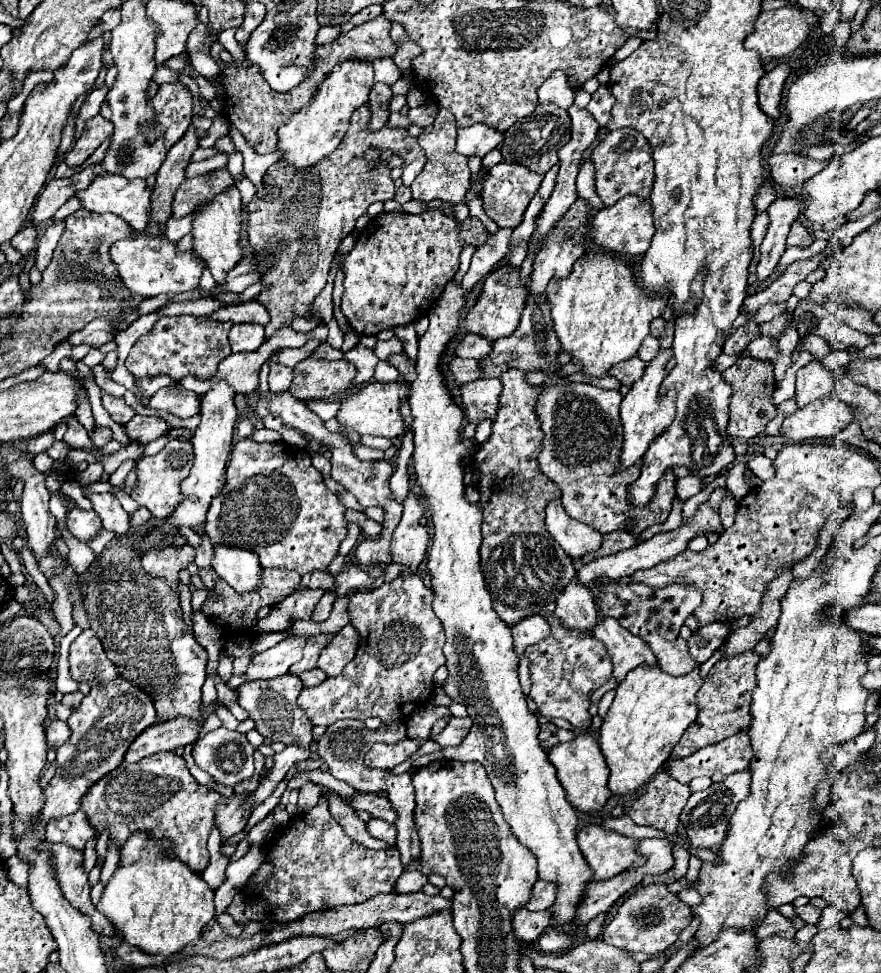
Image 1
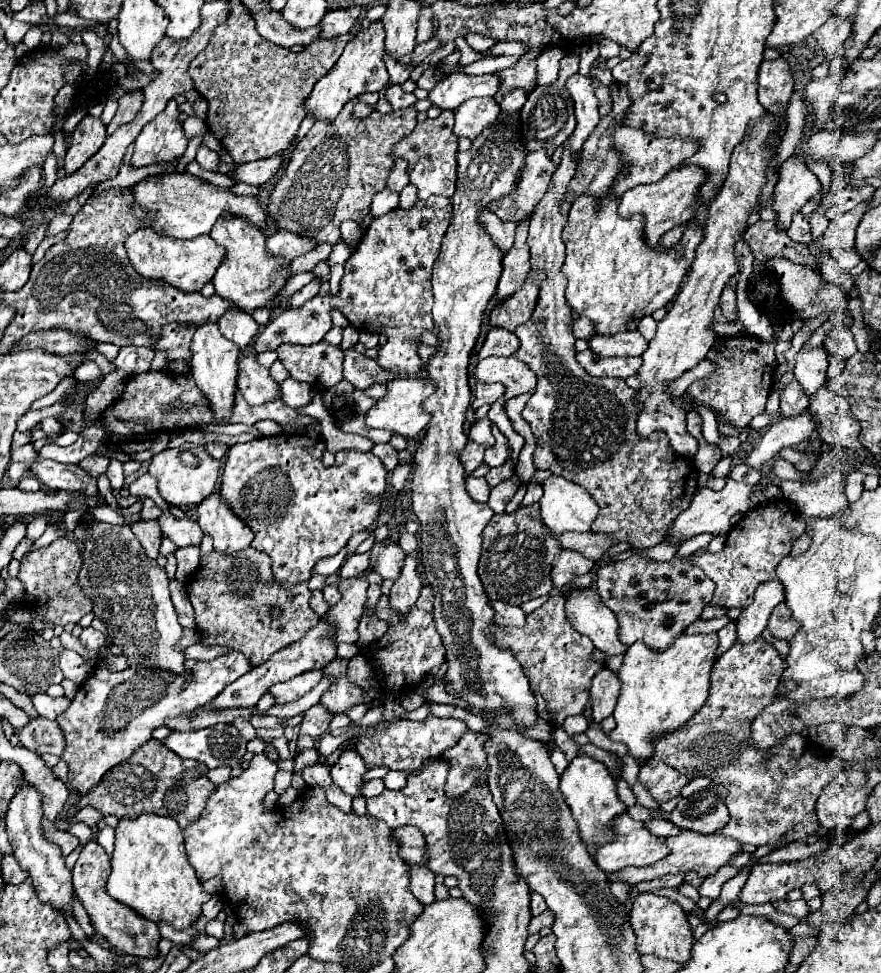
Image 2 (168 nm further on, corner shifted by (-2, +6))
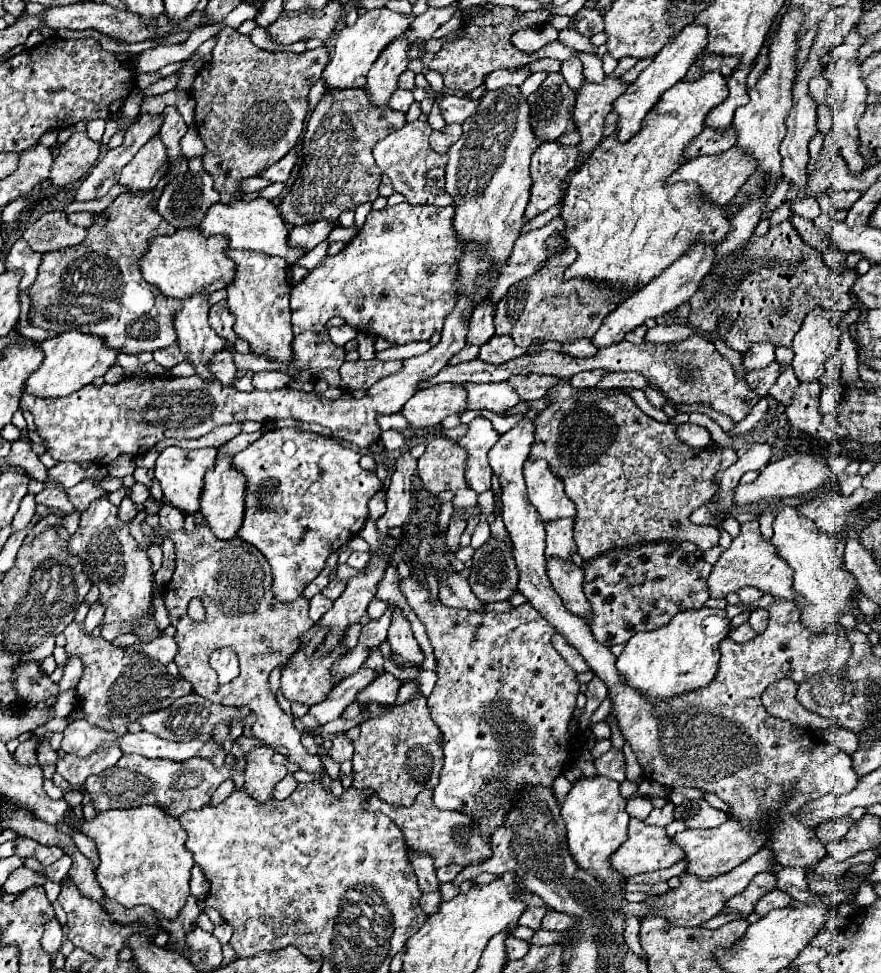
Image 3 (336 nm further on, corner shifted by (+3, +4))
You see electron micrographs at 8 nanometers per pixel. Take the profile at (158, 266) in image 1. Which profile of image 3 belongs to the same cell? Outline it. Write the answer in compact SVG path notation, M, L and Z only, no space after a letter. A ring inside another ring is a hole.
M183 228L171 236L157 236L149 240L149 246L139 260L143 278L155 284L165 296L185 298L195 292L215 292L225 288L235 276L235 264L225 256L229 242L225 236L203 236L199 228Z

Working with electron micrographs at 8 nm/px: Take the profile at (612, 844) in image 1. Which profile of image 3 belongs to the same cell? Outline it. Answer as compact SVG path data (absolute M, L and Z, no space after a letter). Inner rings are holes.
M631 818L627 840L609 858L609 862L621 876L633 876L673 866L683 856L683 850L667 838L665 828L647 826L645 822Z

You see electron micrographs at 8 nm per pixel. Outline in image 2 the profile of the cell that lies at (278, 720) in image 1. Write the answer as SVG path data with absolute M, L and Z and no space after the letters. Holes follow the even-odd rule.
M312 670L312 672L304 672L288 682L282 682L274 688L270 688L270 694L276 698L276 702L292 702L300 696L304 696L306 692L310 692L318 682L322 680L322 672L320 670Z

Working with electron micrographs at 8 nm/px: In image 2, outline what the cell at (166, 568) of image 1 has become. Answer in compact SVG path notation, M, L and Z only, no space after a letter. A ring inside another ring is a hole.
M146 520L146 522L140 522L138 526L132 528L134 534L138 536L144 552L148 554L148 558L157 559L160 554L160 544L162 541L161 528L157 520Z

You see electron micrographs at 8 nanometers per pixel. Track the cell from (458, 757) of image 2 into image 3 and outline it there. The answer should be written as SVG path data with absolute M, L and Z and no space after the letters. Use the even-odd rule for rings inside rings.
M409 576L407 580L399 578L399 588L403 592L403 596L407 598L407 604L415 610L417 618L425 624L427 628L427 634L429 634L429 640L435 648L435 658L437 658L437 684L435 684L435 690L433 694L427 698L427 704L429 704L429 710L431 710L431 720L439 726L441 734L443 734L443 752L445 752L445 764L443 764L443 770L439 774L439 784L435 788L435 794L433 794L433 802L439 810L463 810L467 812L479 826L481 826L481 834L485 838L489 838L493 834L493 830L497 826L503 824L505 820L505 814L511 810L511 804L513 804L513 796L525 786L525 784L541 784L541 786L551 786L555 776L563 774L563 770L567 768L569 760L572 760L573 756L579 752L579 748L576 746L577 742L574 741L574 735L569 734L569 720L573 716L573 710L575 710L575 696L579 694L579 680L577 680L577 672L559 656L559 652L553 648L551 644L551 638L557 634L557 630L531 606L531 604L523 604L519 608L515 608L513 612L503 612L503 614L497 614L497 612L485 612L485 614L479 614L479 612L467 612L467 610L457 610L457 608L449 608L441 602L435 602L431 604L429 602L429 590L423 588L417 580L413 580L413 576Z

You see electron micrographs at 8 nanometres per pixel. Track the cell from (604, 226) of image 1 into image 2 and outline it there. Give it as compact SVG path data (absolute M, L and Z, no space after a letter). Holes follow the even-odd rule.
M684 166L678 170L672 170L664 178L660 178L654 184L636 186L622 194L618 214L620 216L632 216L632 214L644 214L646 216L646 240L650 246L658 246L660 238L674 226L682 226L694 218L694 210L698 206L698 194L702 184L708 180L708 174L700 166Z

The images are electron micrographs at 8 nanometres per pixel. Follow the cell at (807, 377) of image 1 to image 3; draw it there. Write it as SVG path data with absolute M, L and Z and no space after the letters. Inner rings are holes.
M815 308L805 316L791 346L795 352L791 366L799 382L813 382L823 376L827 358L837 350L839 330L835 322L841 316L839 312L823 308Z

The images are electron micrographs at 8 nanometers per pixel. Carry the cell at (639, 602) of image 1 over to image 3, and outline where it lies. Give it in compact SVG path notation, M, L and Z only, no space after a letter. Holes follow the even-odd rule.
M673 542L643 544L605 552L583 564L583 592L593 608L591 632L603 646L625 644L639 630L665 626L677 612L703 608L707 594L707 576L711 564L691 552L683 552Z

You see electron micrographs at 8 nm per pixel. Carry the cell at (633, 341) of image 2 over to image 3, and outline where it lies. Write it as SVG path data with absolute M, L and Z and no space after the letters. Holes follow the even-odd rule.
M581 338L581 340L571 340L571 342L565 342L563 344L563 352L565 354L571 354L571 356L577 356L577 358L591 358L597 354L597 346L591 344L589 338Z

